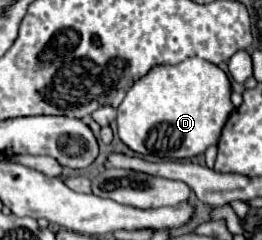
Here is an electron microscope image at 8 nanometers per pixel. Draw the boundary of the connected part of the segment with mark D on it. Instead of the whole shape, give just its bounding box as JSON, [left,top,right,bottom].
[116,58,233,158]

